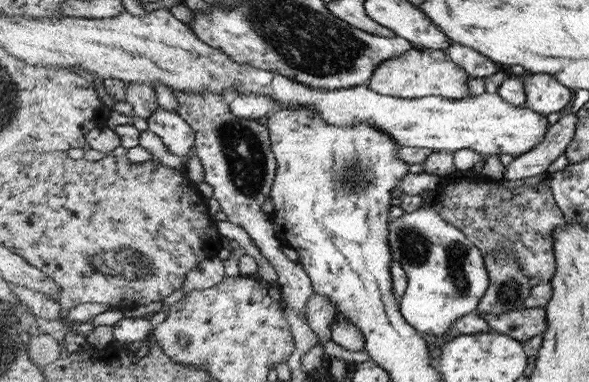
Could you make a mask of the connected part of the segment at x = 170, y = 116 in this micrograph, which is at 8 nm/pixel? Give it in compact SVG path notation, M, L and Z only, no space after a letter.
M160 109L148 119L149 129L160 135L174 157L187 156L197 142L197 133L192 125L177 111Z

